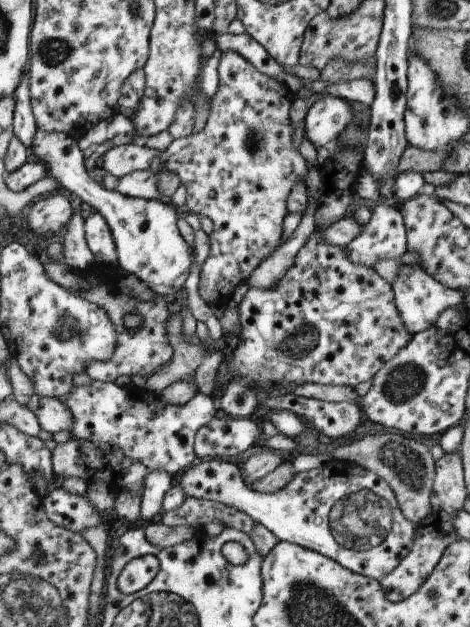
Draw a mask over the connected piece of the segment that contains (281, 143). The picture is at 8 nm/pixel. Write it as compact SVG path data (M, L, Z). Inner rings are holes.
M232 50L219 52L217 76L218 86L209 102L208 117L198 133L172 139L163 151L134 142L114 146L100 156L104 170L116 177L148 168L160 172L165 167L166 171L174 172L179 184L186 188L186 212L210 218L212 232L207 234L210 248L208 257L200 266L197 285L198 294L206 303L219 301L221 297L228 298L228 294L231 295L236 286L246 282L256 266L283 243L280 238L282 221L288 212L286 198L296 182L304 182L308 172L306 162L299 150L294 148L290 136L288 110L295 96L276 79L258 72L250 62Z

